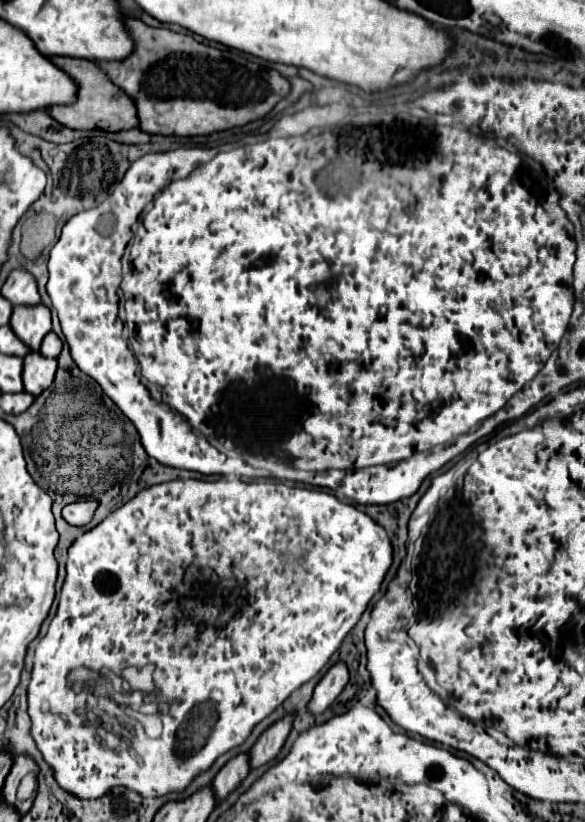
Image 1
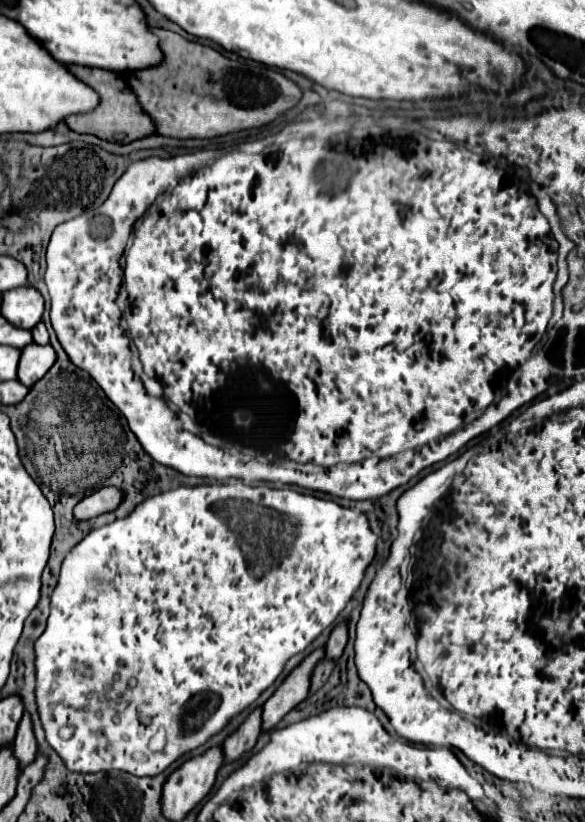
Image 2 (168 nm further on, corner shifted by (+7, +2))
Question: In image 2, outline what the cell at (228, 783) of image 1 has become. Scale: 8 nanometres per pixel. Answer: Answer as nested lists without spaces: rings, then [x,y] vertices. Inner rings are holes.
[[[256,709],[250,713],[250,717],[240,725],[240,729],[236,733],[232,733],[224,745],[222,745],[222,751],[224,751],[224,763],[234,763],[238,761],[248,749],[252,749],[258,741],[258,735],[260,735],[260,713],[262,709]]]

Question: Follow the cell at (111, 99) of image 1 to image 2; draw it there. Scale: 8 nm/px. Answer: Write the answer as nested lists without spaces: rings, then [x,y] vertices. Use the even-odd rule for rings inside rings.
[[[68,65],[68,71],[74,73],[80,81],[84,81],[88,87],[92,87],[98,95],[100,95],[100,103],[96,109],[88,111],[88,113],[78,113],[78,115],[68,115],[64,121],[66,125],[76,131],[76,133],[92,133],[100,139],[108,139],[108,141],[118,141],[118,143],[130,143],[134,139],[146,137],[154,133],[154,123],[152,119],[144,113],[144,109],[138,105],[134,91],[130,89],[130,103],[128,101],[128,83],[124,83],[124,79],[114,73],[114,71],[106,71],[106,69],[96,69],[96,67],[82,67],[82,65]]]

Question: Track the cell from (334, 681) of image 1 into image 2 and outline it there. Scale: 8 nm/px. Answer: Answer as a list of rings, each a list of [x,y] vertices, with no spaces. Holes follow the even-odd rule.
[[[340,623],[334,627],[334,631],[326,643],[326,659],[330,659],[330,661],[340,659],[344,647],[346,647],[346,641],[348,641],[348,629],[346,629],[346,623]]]

